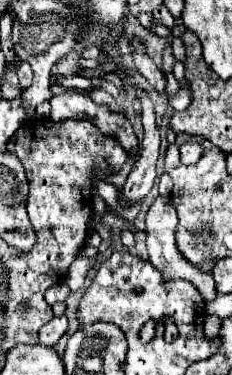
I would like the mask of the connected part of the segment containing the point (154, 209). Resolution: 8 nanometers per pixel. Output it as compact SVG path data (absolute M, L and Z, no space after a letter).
M167 195L165 197L158 196L155 202L155 206L151 206L146 213L146 249L148 249L148 255L150 255L150 263L164 275L164 279L186 279L190 281L198 291L200 295L206 299L206 301L212 301L216 297L216 289L214 289L214 279L212 275L202 275L198 269L194 269L194 265L190 265L178 251L178 247L174 245L174 227L178 225L178 219L176 219L176 210L172 205L172 199Z

